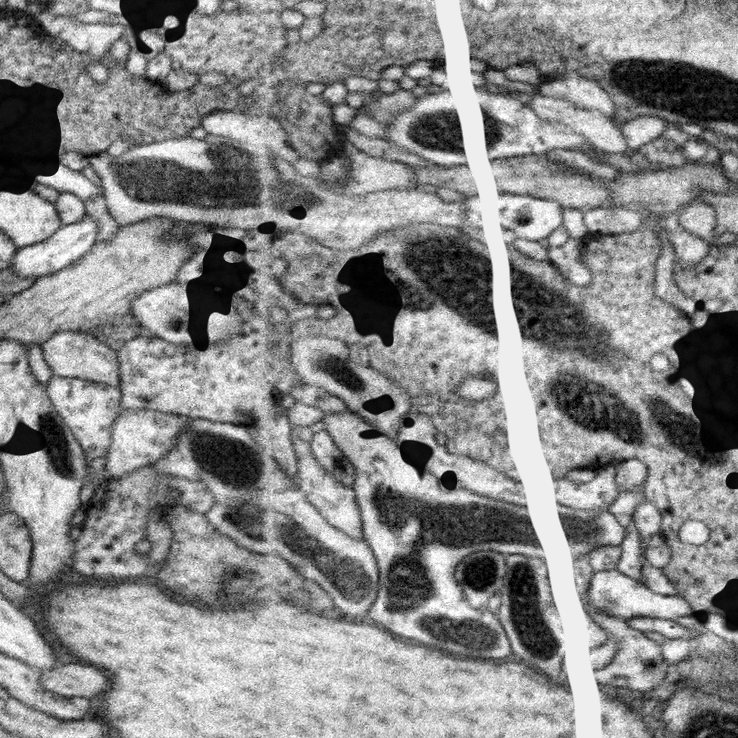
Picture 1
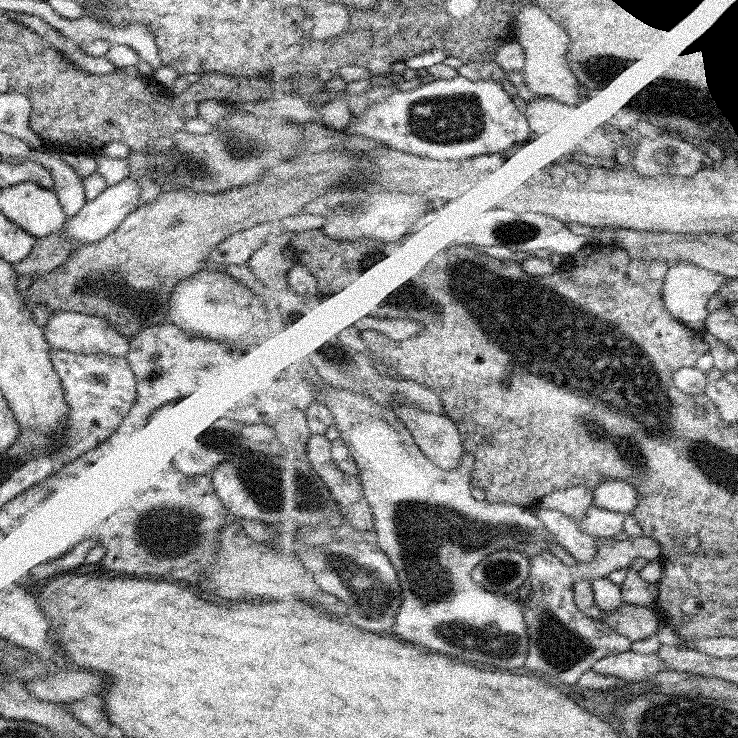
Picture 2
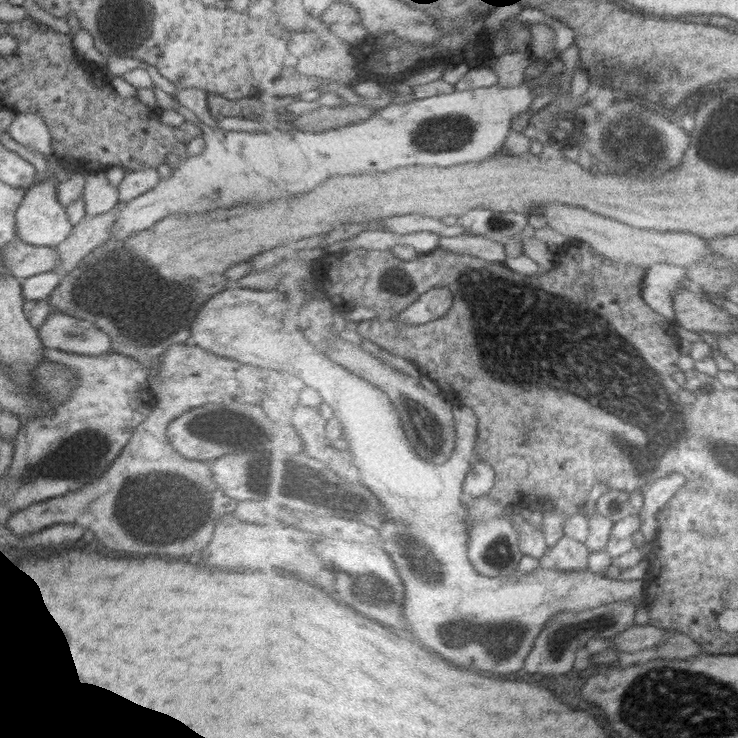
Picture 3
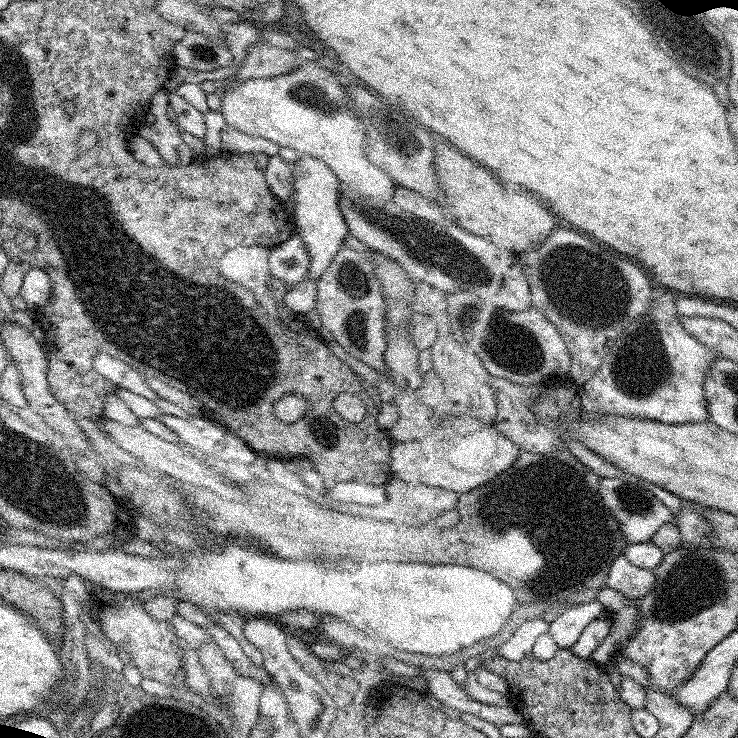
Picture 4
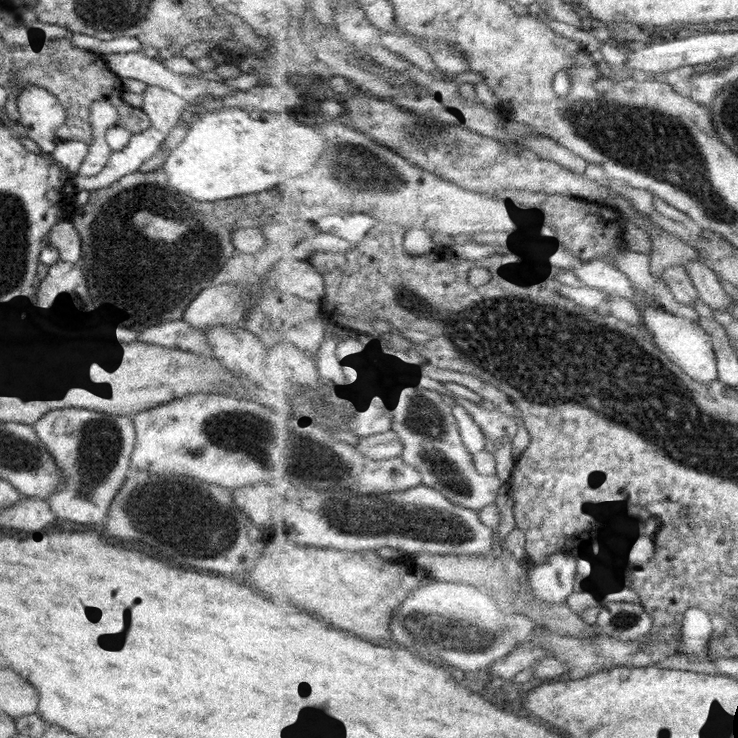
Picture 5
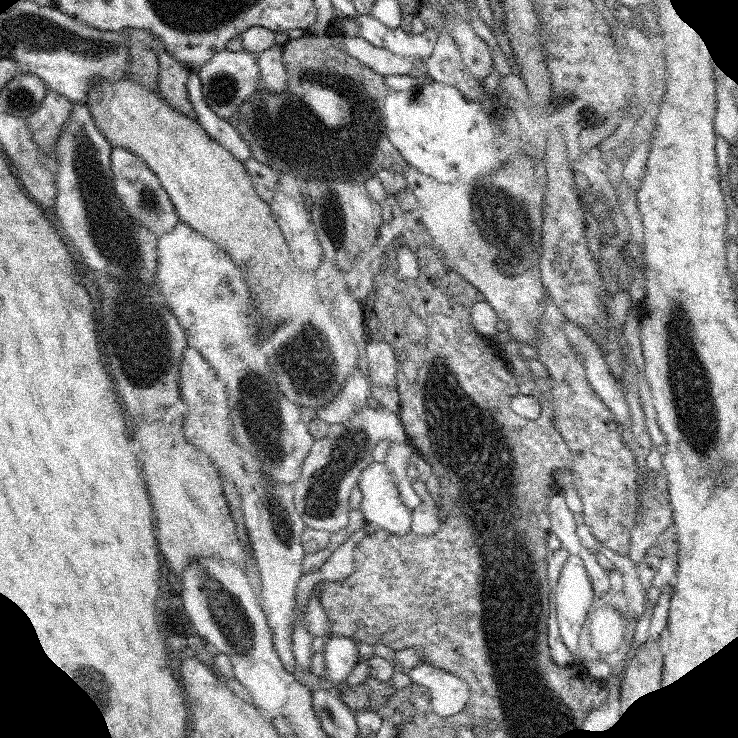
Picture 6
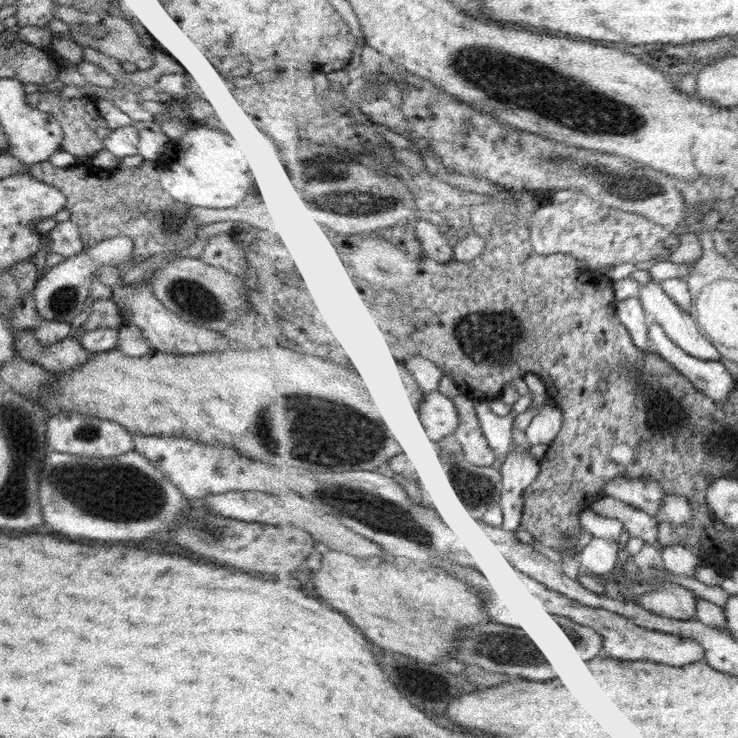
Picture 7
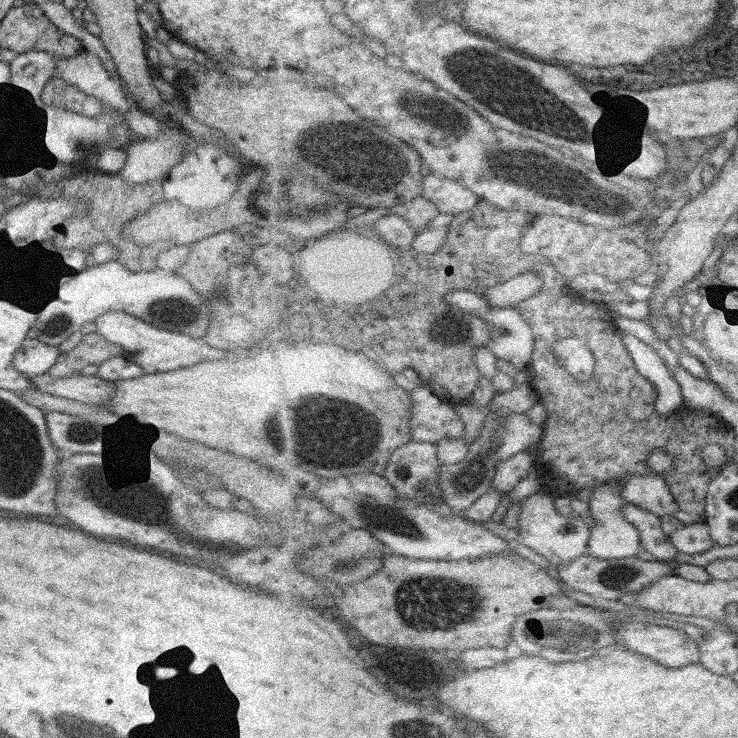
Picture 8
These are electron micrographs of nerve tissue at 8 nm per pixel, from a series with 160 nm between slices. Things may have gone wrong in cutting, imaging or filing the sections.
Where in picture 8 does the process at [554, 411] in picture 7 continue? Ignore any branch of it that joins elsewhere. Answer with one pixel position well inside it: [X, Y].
[466, 483]

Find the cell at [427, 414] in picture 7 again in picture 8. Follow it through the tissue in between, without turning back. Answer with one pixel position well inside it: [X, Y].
[432, 420]

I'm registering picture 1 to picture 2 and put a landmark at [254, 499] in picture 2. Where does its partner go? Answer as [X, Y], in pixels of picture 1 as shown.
[229, 493]

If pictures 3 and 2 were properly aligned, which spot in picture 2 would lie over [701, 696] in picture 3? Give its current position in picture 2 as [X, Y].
[705, 723]

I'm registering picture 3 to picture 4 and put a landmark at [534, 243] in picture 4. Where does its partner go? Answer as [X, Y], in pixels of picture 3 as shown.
[236, 529]

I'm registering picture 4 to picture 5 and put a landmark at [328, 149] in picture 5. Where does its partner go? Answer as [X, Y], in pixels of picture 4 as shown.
[346, 590]

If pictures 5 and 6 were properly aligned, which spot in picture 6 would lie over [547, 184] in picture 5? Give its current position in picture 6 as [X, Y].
[618, 395]

